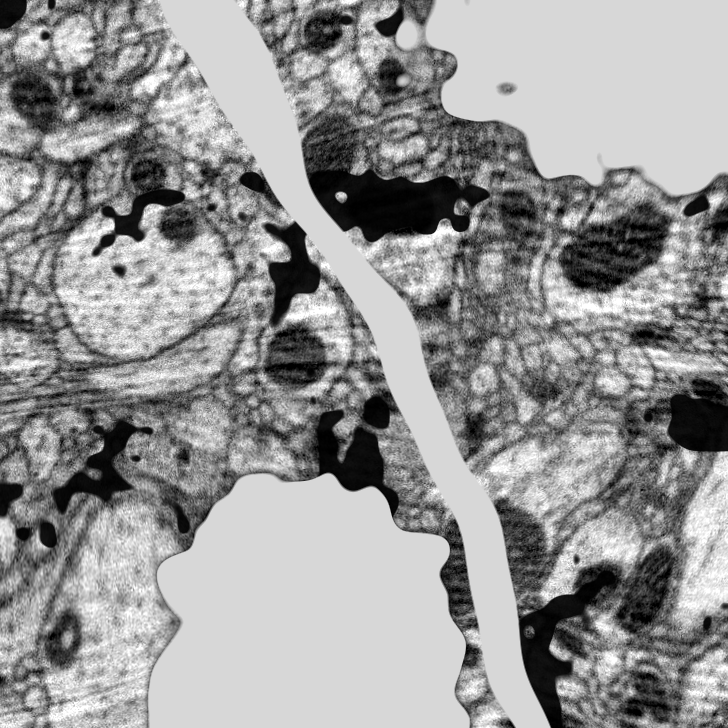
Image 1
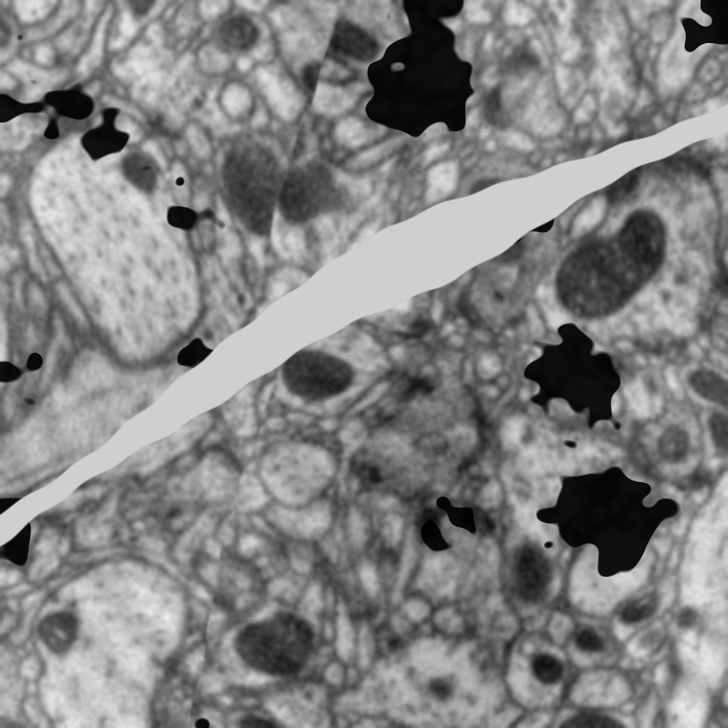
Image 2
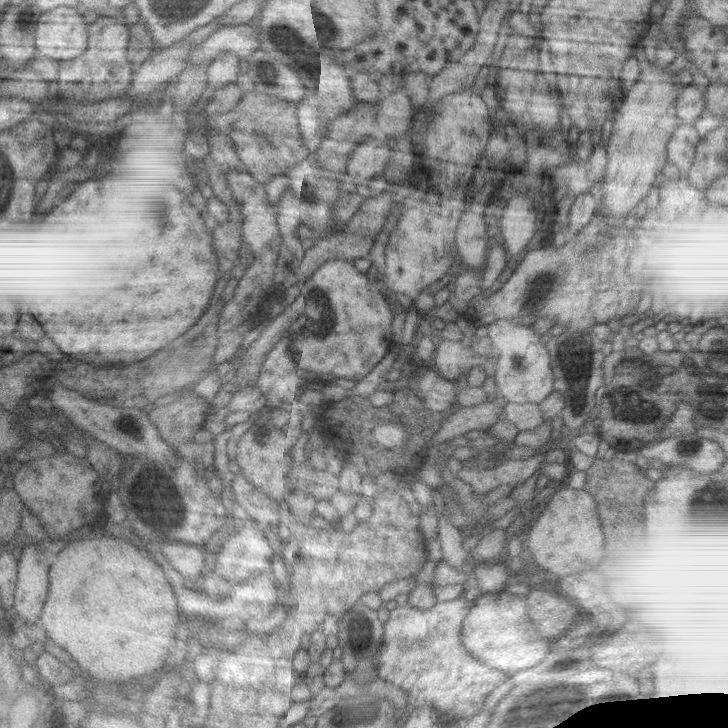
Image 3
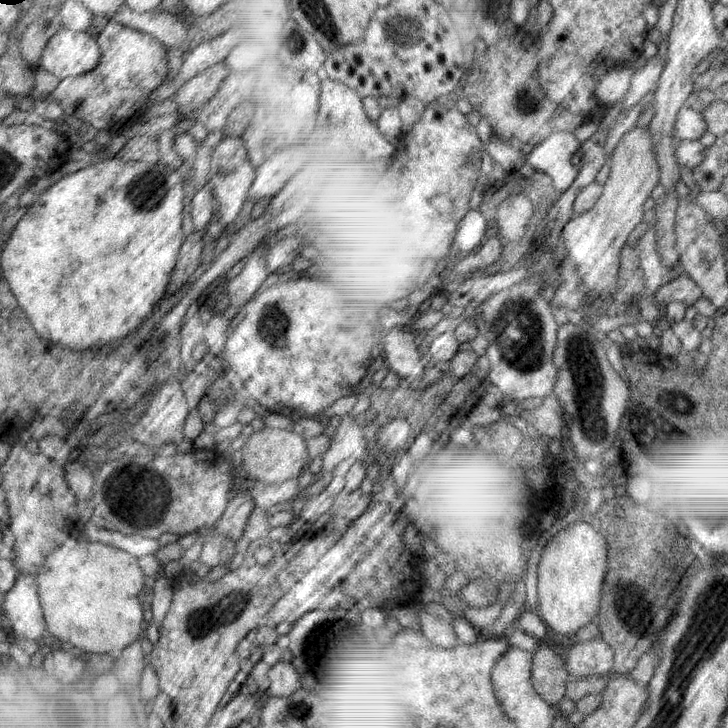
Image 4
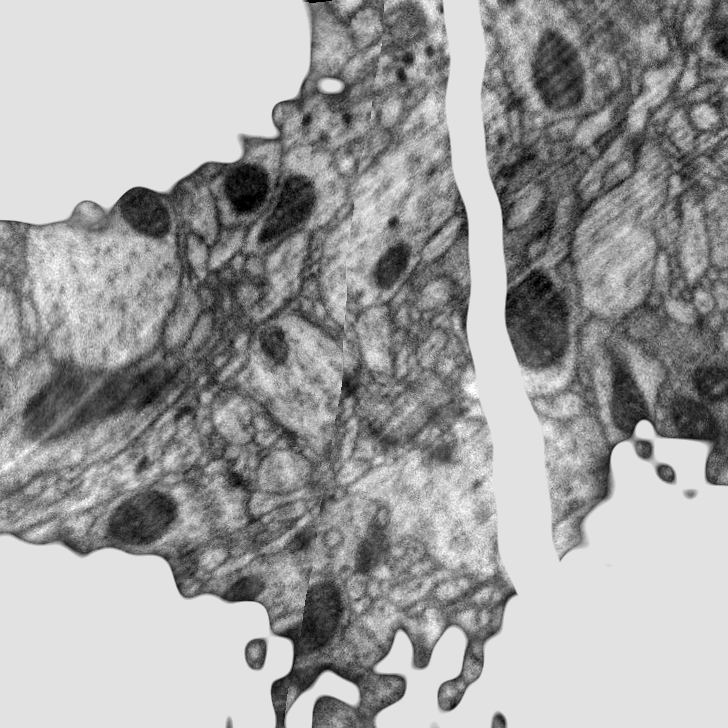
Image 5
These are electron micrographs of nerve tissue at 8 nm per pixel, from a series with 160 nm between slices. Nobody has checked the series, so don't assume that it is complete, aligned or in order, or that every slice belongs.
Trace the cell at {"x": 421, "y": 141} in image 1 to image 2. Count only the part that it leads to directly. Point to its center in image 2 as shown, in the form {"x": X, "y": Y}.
{"x": 350, "y": 131}

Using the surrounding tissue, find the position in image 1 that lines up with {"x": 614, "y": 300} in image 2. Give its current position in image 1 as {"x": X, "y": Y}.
{"x": 597, "y": 293}

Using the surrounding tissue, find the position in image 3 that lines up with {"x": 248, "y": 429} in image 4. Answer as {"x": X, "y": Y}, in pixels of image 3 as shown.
{"x": 246, "y": 421}

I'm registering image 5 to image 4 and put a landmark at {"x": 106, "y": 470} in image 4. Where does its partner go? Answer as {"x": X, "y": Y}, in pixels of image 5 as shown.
{"x": 120, "y": 504}

